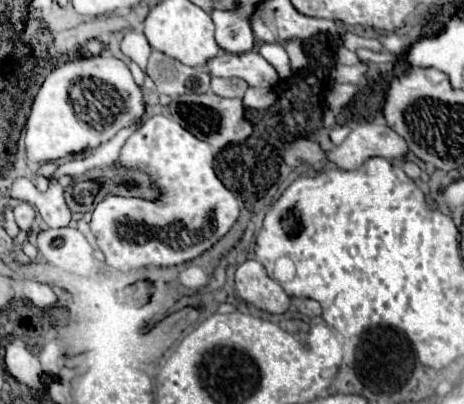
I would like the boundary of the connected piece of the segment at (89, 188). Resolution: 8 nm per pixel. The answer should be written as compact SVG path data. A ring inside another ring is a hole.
M92 179L76 181L74 183L74 189L72 189L72 197L80 205L94 205L96 195L100 193L100 189L102 189L102 183L100 181L92 181Z

